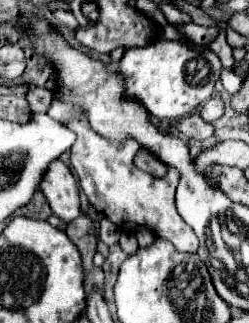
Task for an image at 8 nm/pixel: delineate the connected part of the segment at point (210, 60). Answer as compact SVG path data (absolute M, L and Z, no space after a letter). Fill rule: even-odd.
M156 40L142 48L130 48L120 60L118 72L126 78L126 92L134 98L138 98L150 116L170 122L180 116L192 114L202 102L206 102L214 90L214 84L220 80L222 62L216 52L202 50L196 52L180 42L166 42ZM196 60L194 72L188 72L188 64Z

